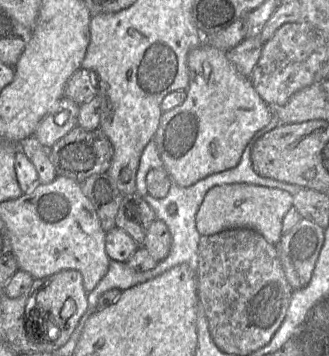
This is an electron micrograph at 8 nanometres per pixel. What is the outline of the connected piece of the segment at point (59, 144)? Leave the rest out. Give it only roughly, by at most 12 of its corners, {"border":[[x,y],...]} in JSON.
{"border":[[76,125],[49,149],[57,176],[107,172],[113,147]]}

